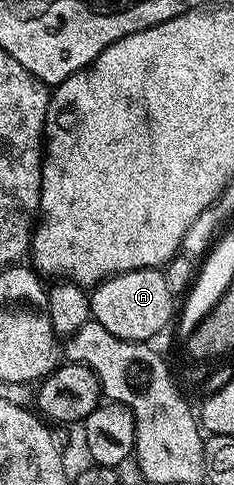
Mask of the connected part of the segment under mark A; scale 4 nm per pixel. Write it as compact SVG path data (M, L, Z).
M154 267L112 275L91 288L88 296L91 318L100 323L102 329L110 329L114 337L135 343L152 341L168 322L173 322L172 303L174 296L166 285L163 270Z

